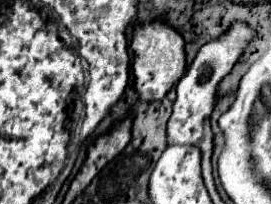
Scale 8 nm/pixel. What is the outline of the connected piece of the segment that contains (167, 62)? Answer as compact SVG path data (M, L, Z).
M150 23L150 25L144 25L134 31L130 49L134 53L132 73L134 73L134 89L138 93L138 99L142 103L162 101L162 97L166 97L166 93L186 73L184 39L180 37L180 33L176 33L172 27L168 27L164 23Z

